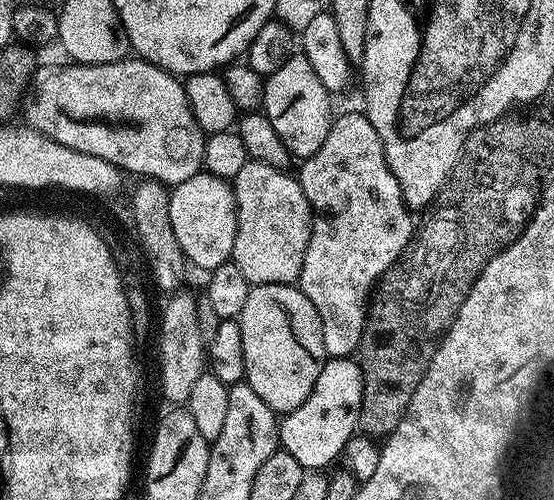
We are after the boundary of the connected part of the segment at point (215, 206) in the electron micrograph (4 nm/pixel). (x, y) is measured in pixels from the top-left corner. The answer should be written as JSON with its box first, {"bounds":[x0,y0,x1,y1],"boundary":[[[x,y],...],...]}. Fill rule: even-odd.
{"bounds":[169,170,237,273],"boundary":[[[207,170],[189,177],[189,181],[174,184],[169,191],[169,221],[173,221],[173,233],[177,233],[177,245],[181,245],[184,260],[204,273],[216,271],[230,260],[233,241],[237,237],[237,213],[235,192],[228,180],[210,175]]]}

